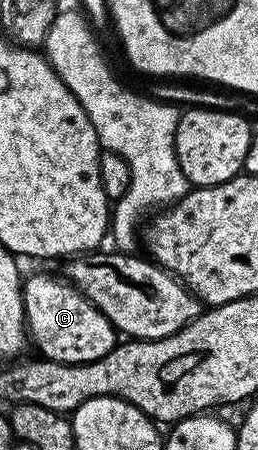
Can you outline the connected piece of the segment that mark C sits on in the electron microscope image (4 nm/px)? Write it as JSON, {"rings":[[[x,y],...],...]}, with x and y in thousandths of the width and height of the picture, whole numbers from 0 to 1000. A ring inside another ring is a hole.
{"rings":[[[155,604],[89,624],[93,718],[109,731],[120,762],[159,793],[244,809],[329,809],[364,804],[446,773],[457,740],[318,651],[267,631],[260,620],[182,613]]]}

